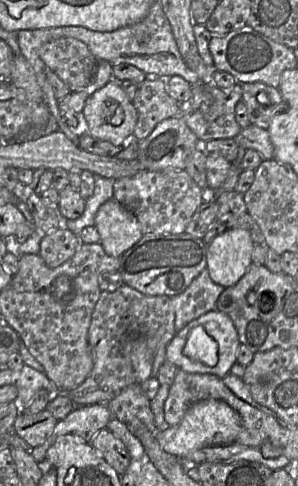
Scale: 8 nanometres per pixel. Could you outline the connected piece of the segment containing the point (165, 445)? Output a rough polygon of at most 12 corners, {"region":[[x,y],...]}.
{"region":[[221,400],[195,403],[173,427],[156,432],[179,458],[232,444],[239,414]]}

